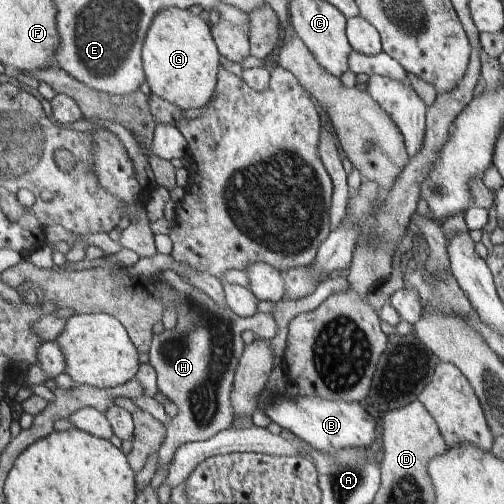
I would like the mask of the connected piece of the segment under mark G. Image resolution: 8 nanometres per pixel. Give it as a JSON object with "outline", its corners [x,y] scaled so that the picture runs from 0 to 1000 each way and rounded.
{"outline":[[[335,14],[323,18],[306,36],[294,69],[286,83],[282,117],[290,143],[290,163],[300,183],[335,202],[351,206],[363,218],[375,214],[399,214],[415,210],[423,198],[438,131],[438,101],[435,99],[429,75],[421,65],[421,52],[405,44],[397,34],[383,32],[371,18]]]}

